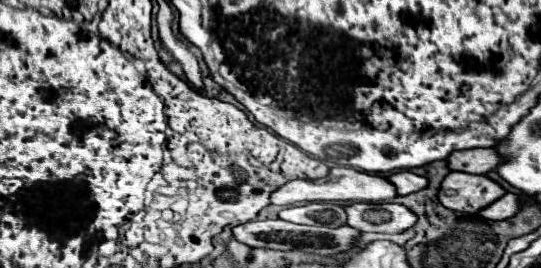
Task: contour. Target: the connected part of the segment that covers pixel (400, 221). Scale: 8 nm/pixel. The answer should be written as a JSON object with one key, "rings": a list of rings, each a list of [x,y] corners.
{"rings":[[[351,203],[345,205],[347,225],[359,231],[401,233],[415,225],[417,217],[397,203]]]}

